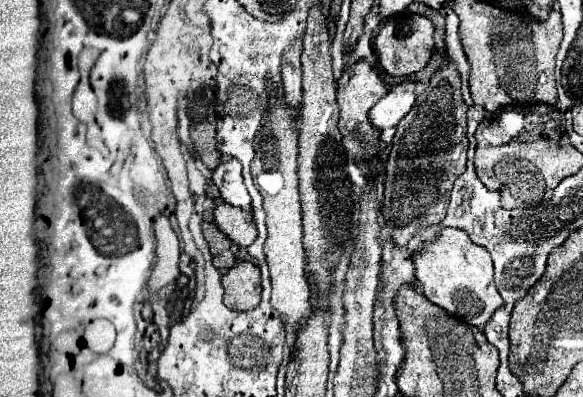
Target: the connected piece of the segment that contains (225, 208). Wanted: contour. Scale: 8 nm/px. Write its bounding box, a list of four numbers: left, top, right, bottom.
[213,204,257,248]

